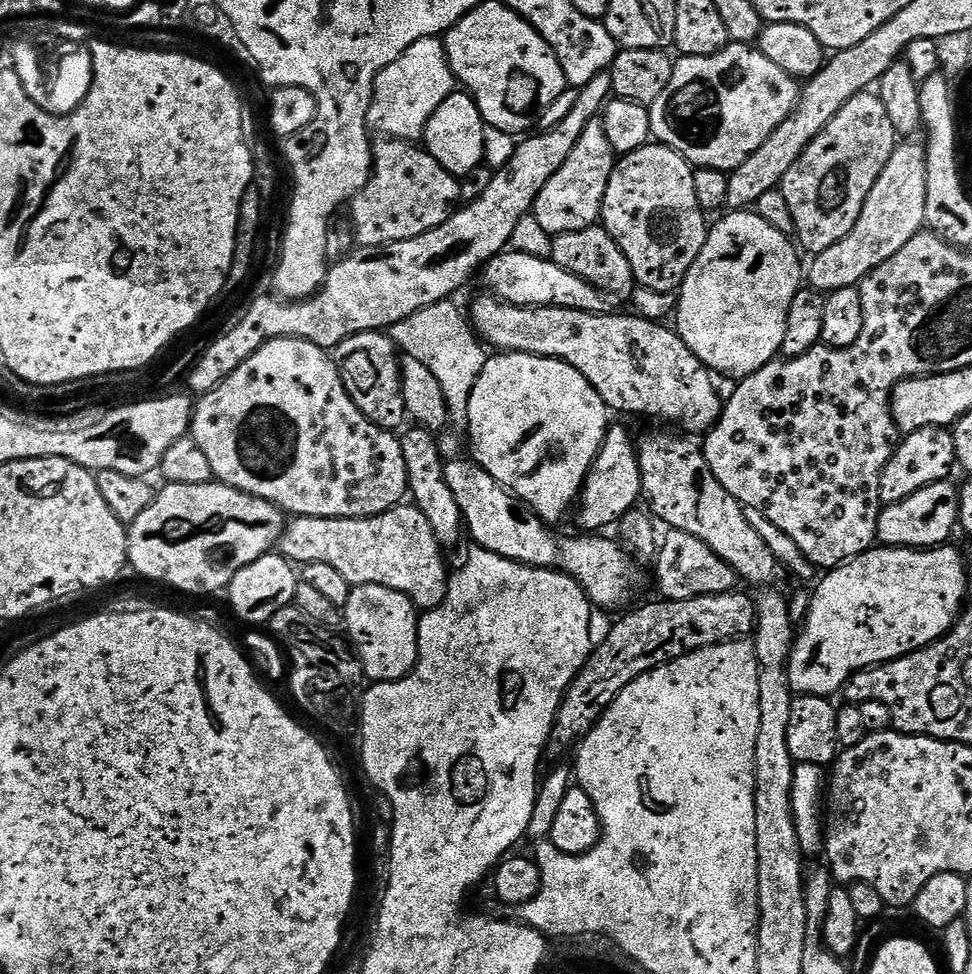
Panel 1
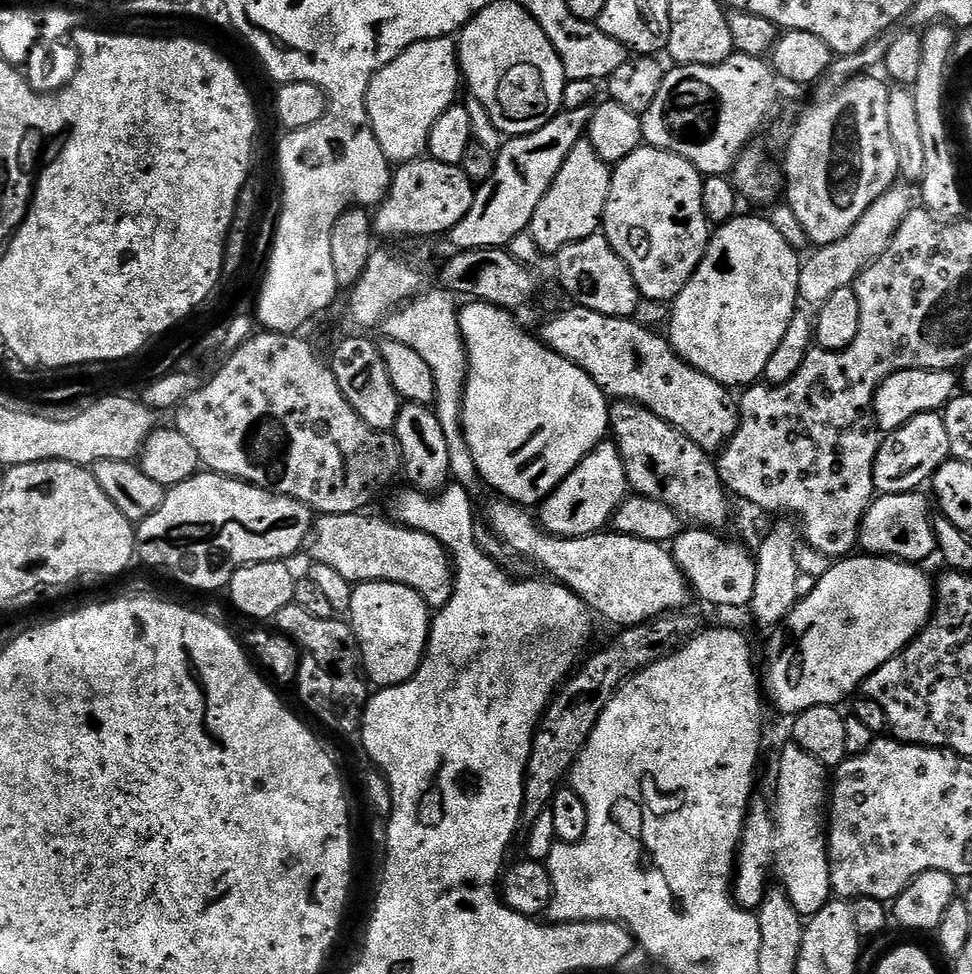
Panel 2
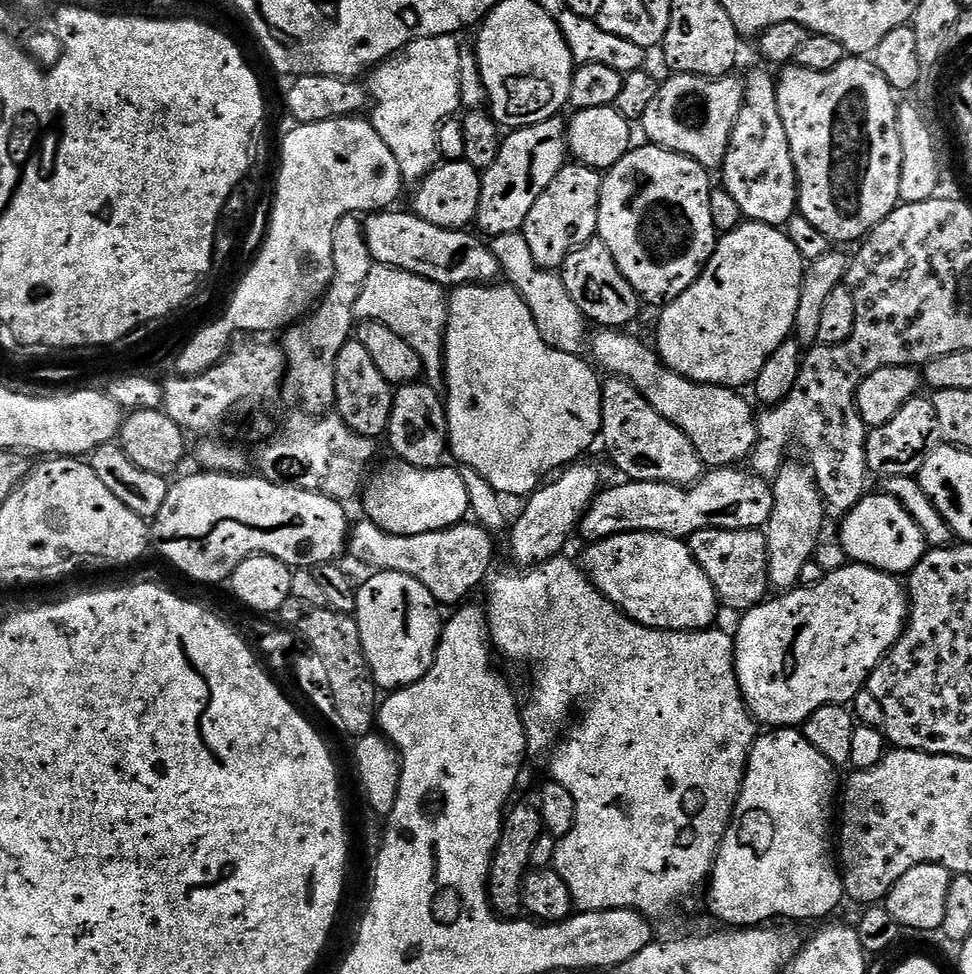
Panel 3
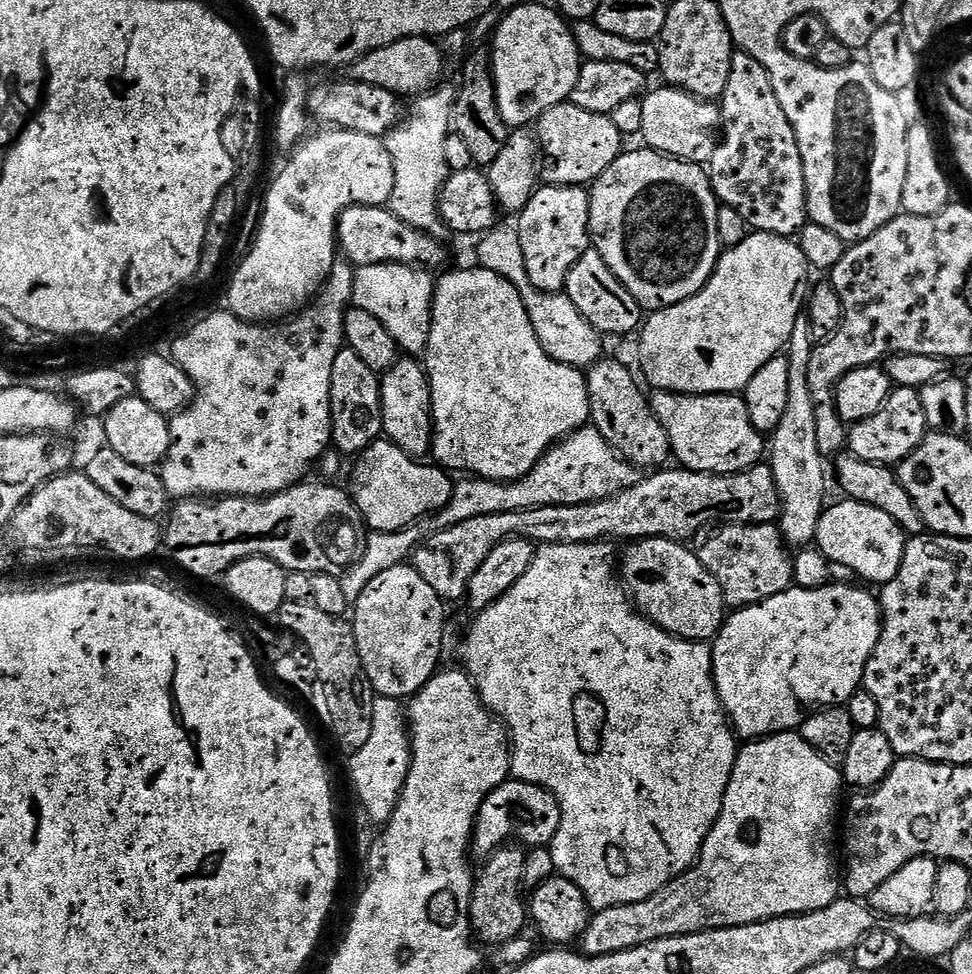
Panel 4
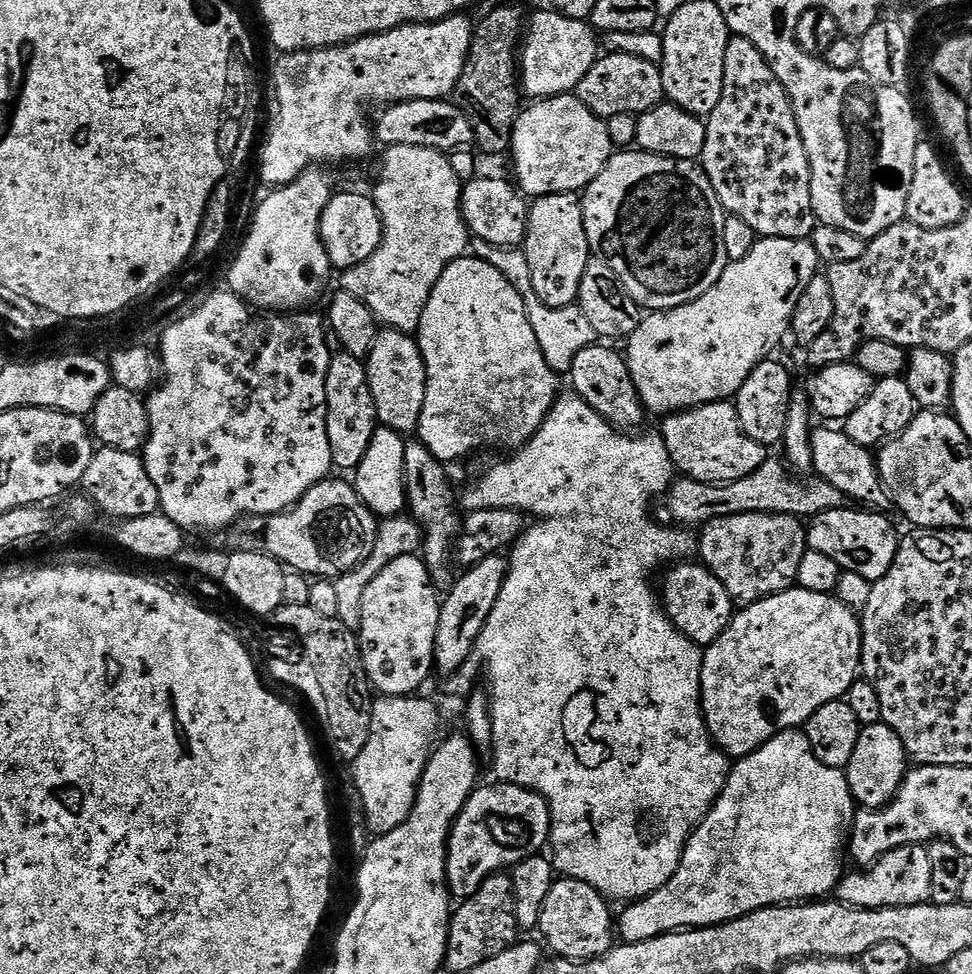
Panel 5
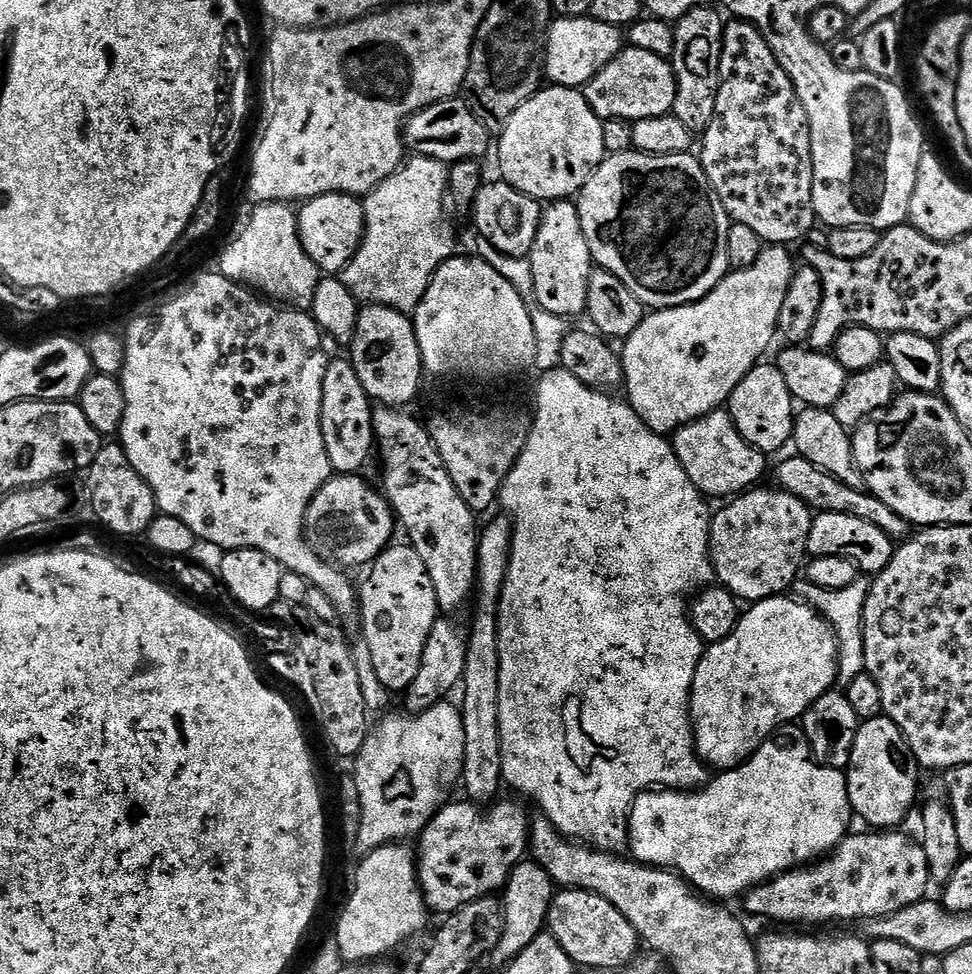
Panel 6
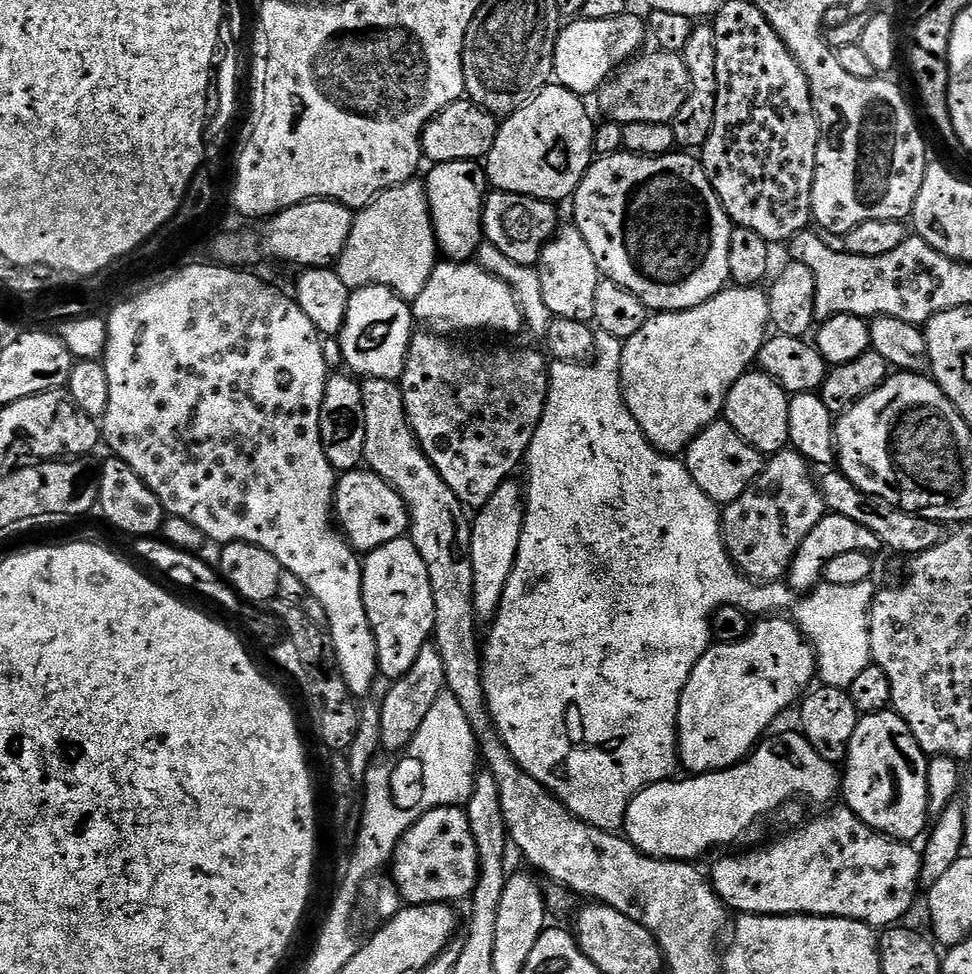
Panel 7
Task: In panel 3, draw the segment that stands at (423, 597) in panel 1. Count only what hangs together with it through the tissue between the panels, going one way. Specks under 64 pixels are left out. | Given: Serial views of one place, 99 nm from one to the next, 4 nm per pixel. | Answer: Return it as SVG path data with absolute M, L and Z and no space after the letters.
M364 518L357 528L355 525L351 529L346 552L358 563L365 564L368 570L410 574L410 578L418 578L418 582L430 590L437 605L456 606L467 601L464 599L483 582L484 575L491 570L492 540L493 533L475 522L455 524L452 528L426 534L390 536Z

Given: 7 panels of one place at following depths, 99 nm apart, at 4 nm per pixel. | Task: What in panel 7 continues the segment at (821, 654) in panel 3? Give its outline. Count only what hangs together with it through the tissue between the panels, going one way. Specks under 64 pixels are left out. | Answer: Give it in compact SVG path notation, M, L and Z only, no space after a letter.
M780 614L757 619L751 625L749 636L742 642L713 643L694 666L678 706L676 747L679 763L685 768L685 773L701 776L707 772L721 772L740 763L759 745L769 731L767 728L792 703L793 707L805 695L806 689L817 676L816 651L799 628Z

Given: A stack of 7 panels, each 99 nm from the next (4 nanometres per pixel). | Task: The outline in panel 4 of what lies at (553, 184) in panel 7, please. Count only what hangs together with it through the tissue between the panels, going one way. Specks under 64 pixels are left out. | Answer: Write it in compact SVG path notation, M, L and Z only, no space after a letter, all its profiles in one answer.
M571 102L543 112L534 125L534 135L543 156L542 180L545 185L591 185L619 158L622 151L622 137L611 115L591 113Z

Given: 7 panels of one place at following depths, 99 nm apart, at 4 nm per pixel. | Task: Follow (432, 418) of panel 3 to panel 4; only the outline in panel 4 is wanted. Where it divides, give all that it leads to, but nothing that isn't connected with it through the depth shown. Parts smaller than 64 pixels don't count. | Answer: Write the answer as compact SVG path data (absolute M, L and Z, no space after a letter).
M400 358L380 381L383 435L407 456L424 458L432 450L432 391L425 365L416 358Z

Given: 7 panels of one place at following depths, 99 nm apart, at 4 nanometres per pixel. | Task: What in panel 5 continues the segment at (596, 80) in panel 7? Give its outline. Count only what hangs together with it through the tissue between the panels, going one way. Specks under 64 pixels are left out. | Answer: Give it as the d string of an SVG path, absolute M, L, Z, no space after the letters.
M561 12L531 13L526 24L526 39L522 44L522 55L518 68L522 73L522 92L533 101L547 96L562 96L575 93L587 72L598 59L598 36L585 21L566 18Z

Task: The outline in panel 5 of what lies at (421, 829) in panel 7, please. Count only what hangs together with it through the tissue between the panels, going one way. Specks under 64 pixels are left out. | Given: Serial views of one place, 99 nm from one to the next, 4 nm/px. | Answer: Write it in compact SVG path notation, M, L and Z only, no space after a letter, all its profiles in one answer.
M491 783L473 790L448 835L444 875L448 878L449 893L456 898L473 896L478 886L495 872L511 870L527 856L537 855L552 834L547 800L517 784Z

